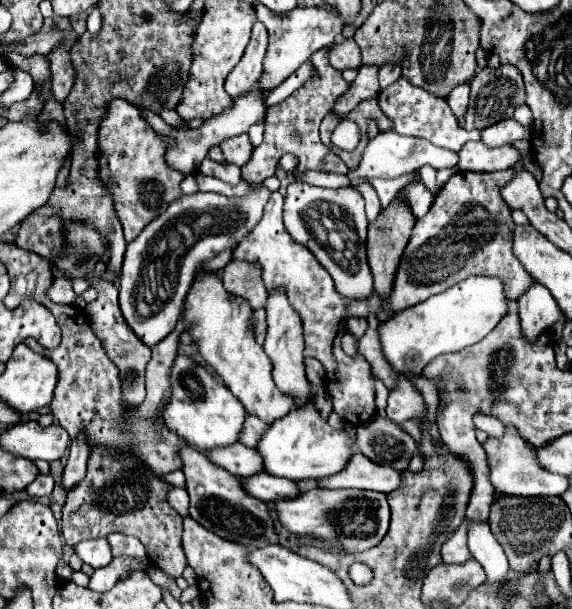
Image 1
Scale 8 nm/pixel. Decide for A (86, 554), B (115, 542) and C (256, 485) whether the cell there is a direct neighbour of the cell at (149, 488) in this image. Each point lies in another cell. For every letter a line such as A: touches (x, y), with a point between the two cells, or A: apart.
A: touches (89, 538)
B: touches (133, 536)
C: apart

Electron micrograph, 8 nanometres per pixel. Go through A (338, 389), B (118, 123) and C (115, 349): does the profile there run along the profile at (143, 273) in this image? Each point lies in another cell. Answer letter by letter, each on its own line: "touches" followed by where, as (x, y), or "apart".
A: touches (253, 227)
B: touches (155, 218)
C: touches (127, 322)

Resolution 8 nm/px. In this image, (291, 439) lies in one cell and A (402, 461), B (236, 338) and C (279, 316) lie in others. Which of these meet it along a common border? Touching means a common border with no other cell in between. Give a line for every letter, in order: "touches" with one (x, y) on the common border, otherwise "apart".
A: touches (355, 441)
B: touches (282, 416)
C: touches (306, 399)

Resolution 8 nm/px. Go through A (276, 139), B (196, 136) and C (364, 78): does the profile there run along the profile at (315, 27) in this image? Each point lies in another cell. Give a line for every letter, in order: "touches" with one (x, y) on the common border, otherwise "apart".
A: touches (317, 50)
B: touches (260, 91)
C: apart

